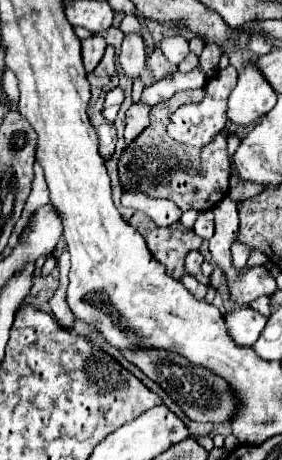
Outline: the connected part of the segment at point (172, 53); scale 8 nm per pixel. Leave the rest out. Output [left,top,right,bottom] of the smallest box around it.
[159,34,190,65]

